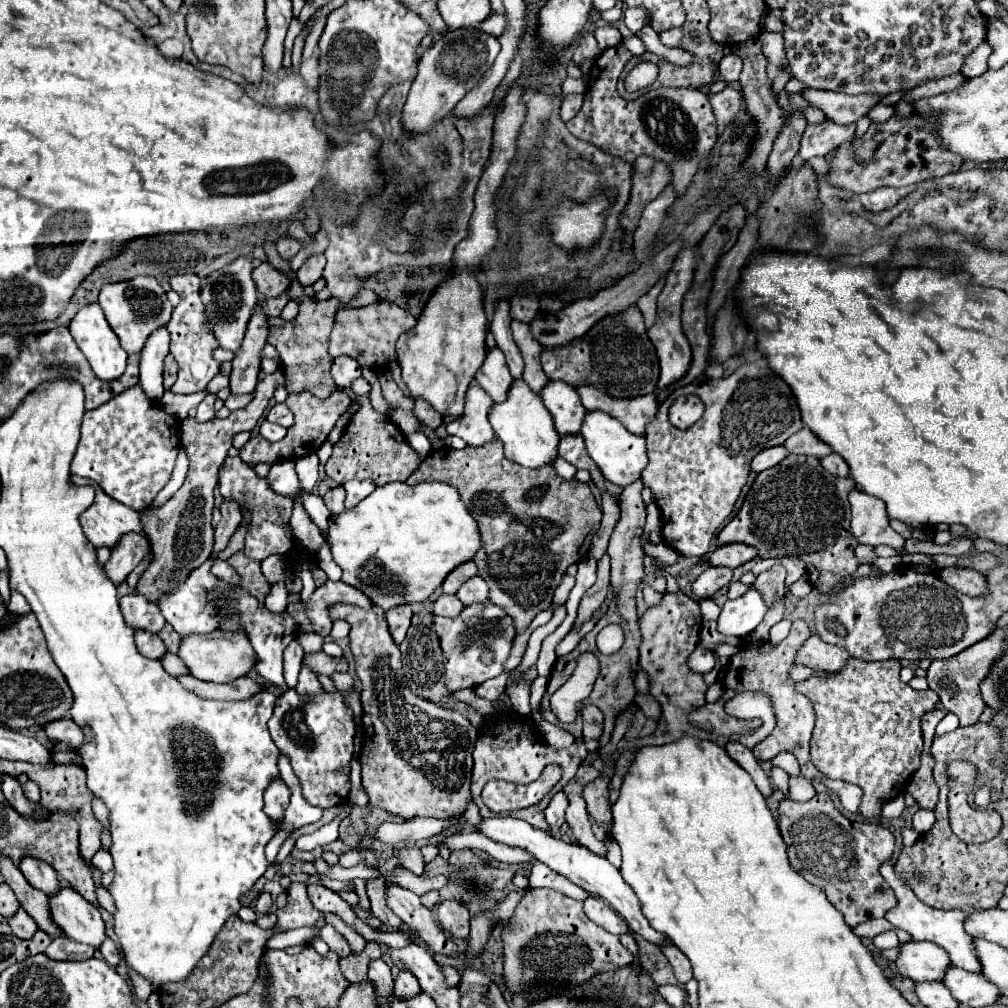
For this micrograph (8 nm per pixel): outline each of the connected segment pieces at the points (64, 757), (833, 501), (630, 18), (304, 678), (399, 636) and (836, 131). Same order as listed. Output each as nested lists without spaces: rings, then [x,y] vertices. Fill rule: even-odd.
[[[51,752],[52,759],[55,763],[60,764],[75,764],[83,767],[83,762],[81,757],[75,752]]]
[[[787,455],[775,467],[759,473],[745,495],[741,511],[717,535],[717,545],[745,543],[757,549],[761,559],[803,559],[811,583],[821,593],[829,593],[845,577],[857,569],[855,539],[851,539],[851,511],[847,495],[855,489],[855,481],[835,479],[823,471],[819,459],[805,455]]]
[[[629,7],[625,11],[625,25],[637,35],[647,25],[647,9],[645,7]]]
[[[301,665],[299,683],[297,683],[295,691],[299,691],[299,695],[309,695],[309,697],[315,695],[317,691],[321,691],[321,683],[317,681],[317,675],[307,665]]]
[[[399,605],[399,607],[393,607],[391,611],[385,613],[387,617],[387,623],[389,623],[389,631],[393,635],[393,641],[399,645],[403,639],[405,639],[405,633],[409,629],[409,623],[411,623],[411,605]]]
[[[825,119],[823,123],[807,125],[801,139],[801,149],[797,155],[803,161],[809,161],[811,157],[817,157],[817,155],[827,155],[839,145],[849,143],[853,135],[855,135],[855,123],[837,125],[831,119]]]

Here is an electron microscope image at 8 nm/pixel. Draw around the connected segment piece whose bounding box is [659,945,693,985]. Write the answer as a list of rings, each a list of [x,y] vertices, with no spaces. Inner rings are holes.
[[[659,945],[659,949],[663,951],[663,955],[669,959],[669,963],[673,965],[675,977],[679,985],[685,985],[693,975],[691,975],[691,963],[687,959],[687,955],[683,955],[677,947],[673,945]]]

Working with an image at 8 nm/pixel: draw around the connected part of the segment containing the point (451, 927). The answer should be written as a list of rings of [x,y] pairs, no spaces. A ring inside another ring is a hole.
[[[443,901],[437,907],[441,927],[455,939],[467,937],[467,909],[457,901]]]

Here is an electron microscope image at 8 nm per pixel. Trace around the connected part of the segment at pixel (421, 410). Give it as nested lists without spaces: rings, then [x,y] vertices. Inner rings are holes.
[[[415,399],[415,417],[419,419],[419,423],[423,423],[425,427],[429,427],[433,431],[443,423],[439,413],[433,411],[433,407],[427,405],[423,399]]]

